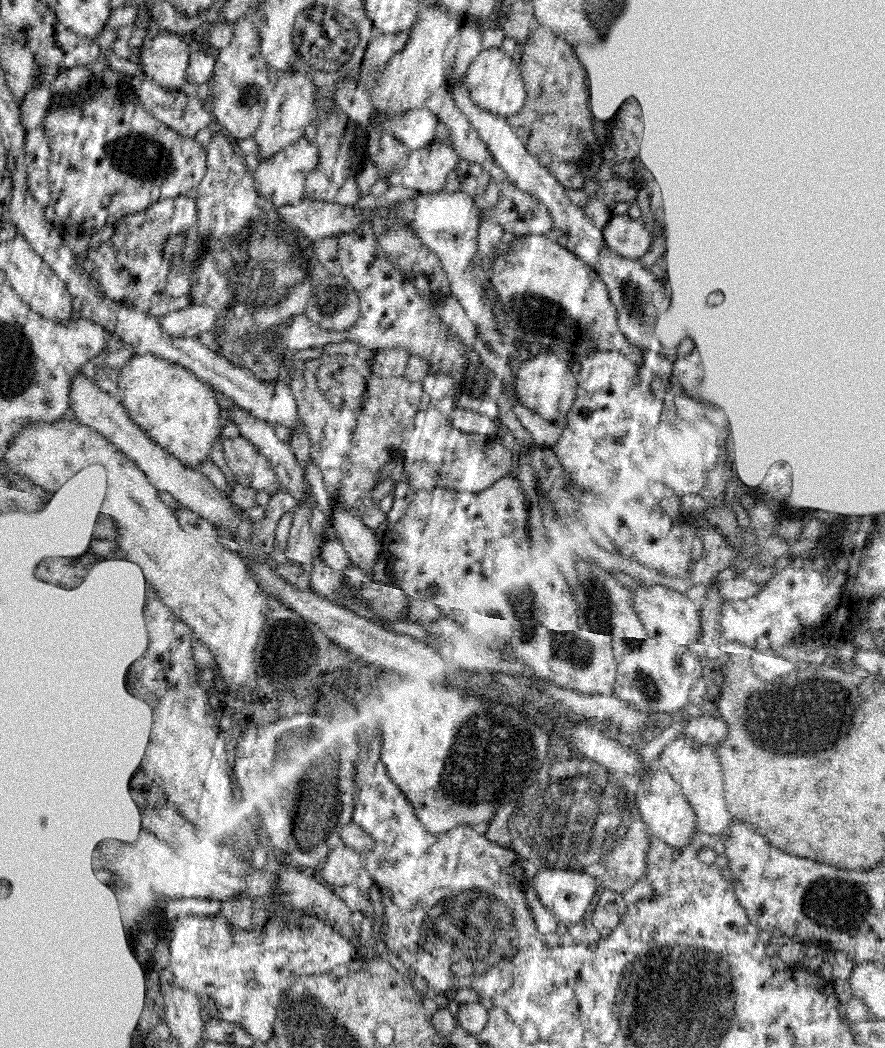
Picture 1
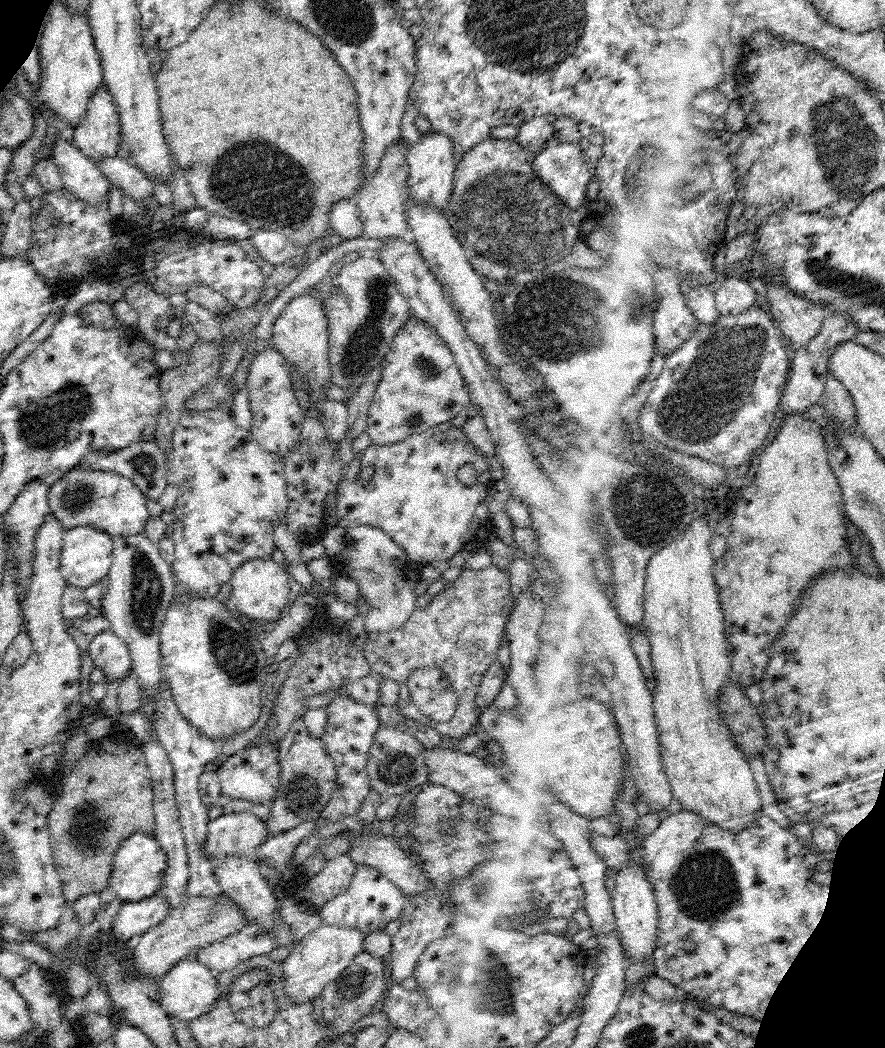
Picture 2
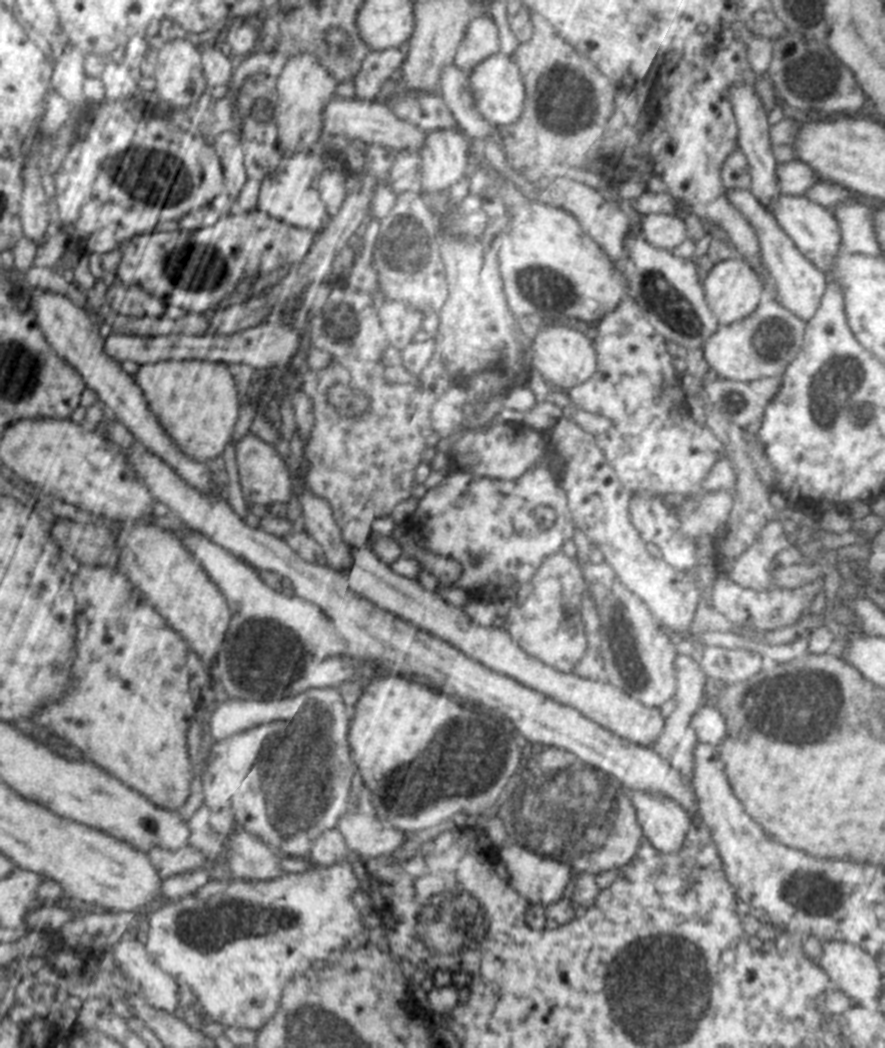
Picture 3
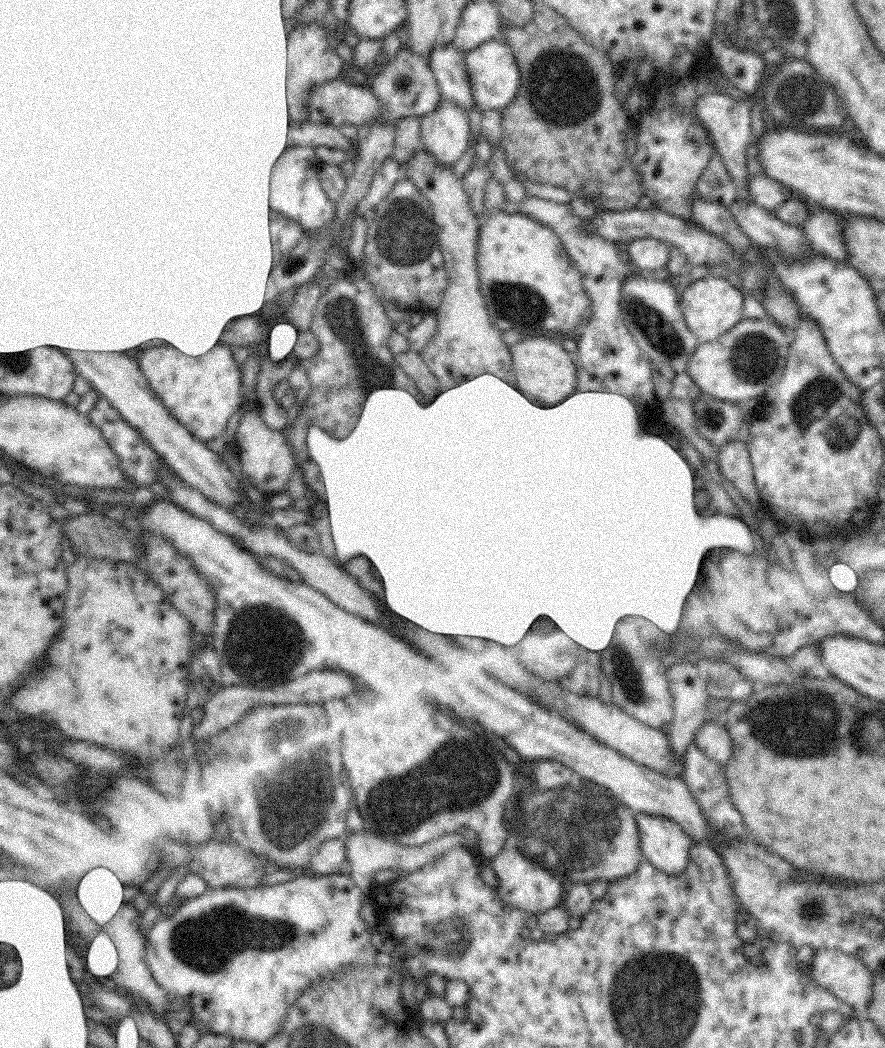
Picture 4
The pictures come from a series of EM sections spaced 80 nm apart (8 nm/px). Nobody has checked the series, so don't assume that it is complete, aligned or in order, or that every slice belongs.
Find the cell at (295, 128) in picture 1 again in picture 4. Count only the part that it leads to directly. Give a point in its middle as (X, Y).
(306, 60)

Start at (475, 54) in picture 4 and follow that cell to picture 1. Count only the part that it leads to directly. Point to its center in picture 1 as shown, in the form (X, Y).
(496, 82)

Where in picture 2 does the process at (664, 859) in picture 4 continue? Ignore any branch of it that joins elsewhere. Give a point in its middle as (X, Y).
(431, 164)

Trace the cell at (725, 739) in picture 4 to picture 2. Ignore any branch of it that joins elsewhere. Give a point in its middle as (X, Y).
(343, 219)

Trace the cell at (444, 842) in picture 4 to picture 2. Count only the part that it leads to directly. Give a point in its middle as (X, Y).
(700, 299)

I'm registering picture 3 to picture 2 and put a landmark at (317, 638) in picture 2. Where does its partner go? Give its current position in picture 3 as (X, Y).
(497, 352)

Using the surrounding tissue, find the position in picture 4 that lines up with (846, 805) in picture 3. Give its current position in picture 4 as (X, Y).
(845, 818)

